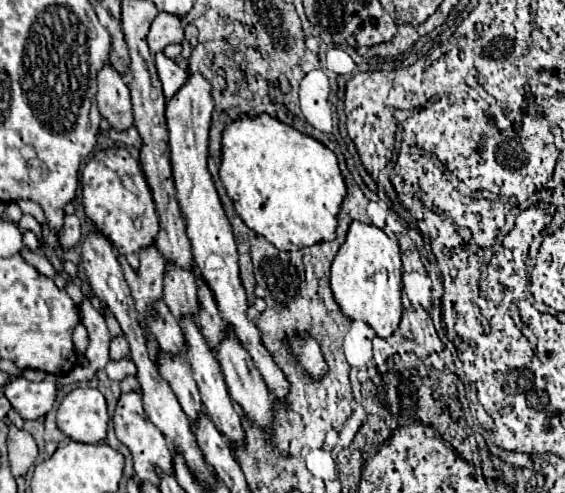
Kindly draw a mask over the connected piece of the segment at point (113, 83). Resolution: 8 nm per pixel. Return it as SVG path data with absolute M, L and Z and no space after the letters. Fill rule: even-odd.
M104 64L104 68L98 72L96 102L98 102L100 114L112 124L112 128L126 130L134 124L130 90L124 78L108 64Z

